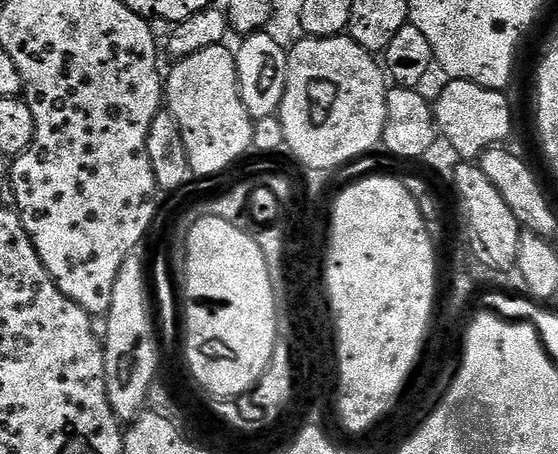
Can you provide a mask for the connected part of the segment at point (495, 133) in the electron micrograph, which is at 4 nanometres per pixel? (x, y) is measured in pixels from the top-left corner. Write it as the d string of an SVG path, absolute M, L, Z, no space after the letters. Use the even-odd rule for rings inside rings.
M448 80L444 93L434 100L436 125L441 137L452 143L454 151L464 162L476 162L488 148L505 143L512 132L512 108L503 91L478 86L465 80Z

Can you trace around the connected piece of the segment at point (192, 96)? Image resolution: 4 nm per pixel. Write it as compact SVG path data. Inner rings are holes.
M227 43L210 46L198 54L190 54L185 60L173 63L172 73L166 76L166 108L174 114L182 130L182 142L186 142L186 152L190 158L193 177L216 176L224 172L235 160L243 158L252 148L256 129L252 116L242 102L235 51Z

